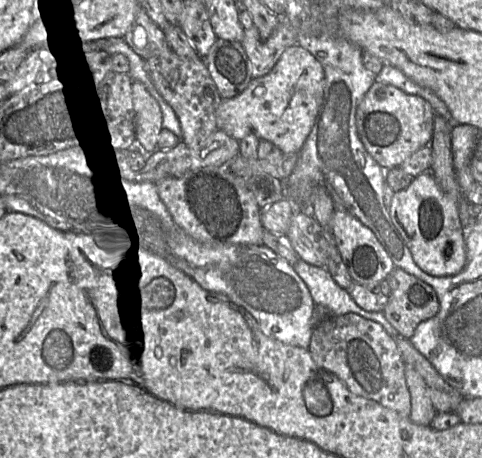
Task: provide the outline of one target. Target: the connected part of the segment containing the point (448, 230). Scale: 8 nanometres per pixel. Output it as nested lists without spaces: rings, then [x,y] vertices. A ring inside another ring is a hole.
[[[424,171],[403,190],[394,192],[388,209],[390,218],[409,248],[416,265],[429,275],[452,276],[466,264],[466,234],[453,200],[438,186],[431,171]]]

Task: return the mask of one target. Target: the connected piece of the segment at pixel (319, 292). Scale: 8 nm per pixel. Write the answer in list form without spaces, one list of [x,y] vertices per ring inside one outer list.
[[[298,259],[293,264],[293,269],[306,284],[314,306],[325,306],[331,315],[335,316],[355,313],[365,319],[379,323],[390,336],[392,336],[392,332],[395,332],[382,311],[366,311],[360,308],[347,290],[342,289],[335,283],[324,267],[313,266],[302,259]]]

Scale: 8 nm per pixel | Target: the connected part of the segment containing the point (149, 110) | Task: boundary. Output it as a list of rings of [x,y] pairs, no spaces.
[[[139,81],[132,83],[132,98],[136,140],[146,152],[155,152],[158,137],[162,130],[161,108],[157,100]]]

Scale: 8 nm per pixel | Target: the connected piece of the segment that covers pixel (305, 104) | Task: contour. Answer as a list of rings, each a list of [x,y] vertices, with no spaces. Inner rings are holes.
[[[290,46],[268,74],[252,78],[239,95],[222,99],[216,110],[218,130],[238,141],[253,134],[259,140],[273,143],[283,154],[298,153],[315,122],[324,82],[324,70],[319,61],[302,46]]]

